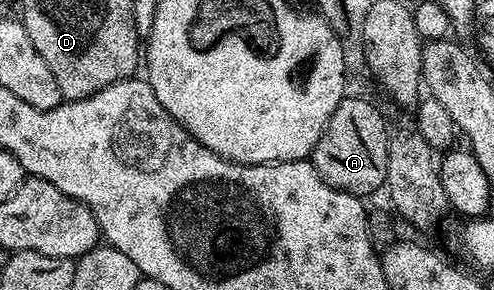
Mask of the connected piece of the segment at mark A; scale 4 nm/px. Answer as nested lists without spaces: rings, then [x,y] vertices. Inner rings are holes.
[[[344,97],[337,109],[333,109],[333,117],[329,117],[327,128],[309,156],[319,176],[330,187],[360,197],[368,197],[386,184],[387,123],[369,100],[367,97]]]

